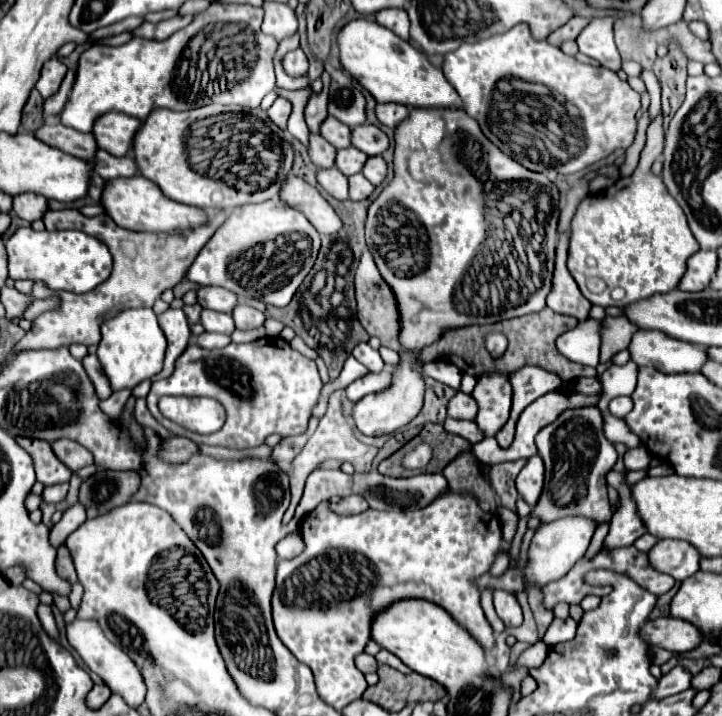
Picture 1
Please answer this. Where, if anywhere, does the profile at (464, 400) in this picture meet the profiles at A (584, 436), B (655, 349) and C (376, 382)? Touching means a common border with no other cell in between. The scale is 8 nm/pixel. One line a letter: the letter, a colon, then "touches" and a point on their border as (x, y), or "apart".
A: apart
B: apart
C: apart

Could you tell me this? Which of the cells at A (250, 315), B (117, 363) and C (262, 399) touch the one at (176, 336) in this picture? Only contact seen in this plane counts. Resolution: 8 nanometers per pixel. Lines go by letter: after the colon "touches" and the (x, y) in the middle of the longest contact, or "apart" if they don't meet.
A: apart
B: touches (166, 346)
C: touches (174, 364)

